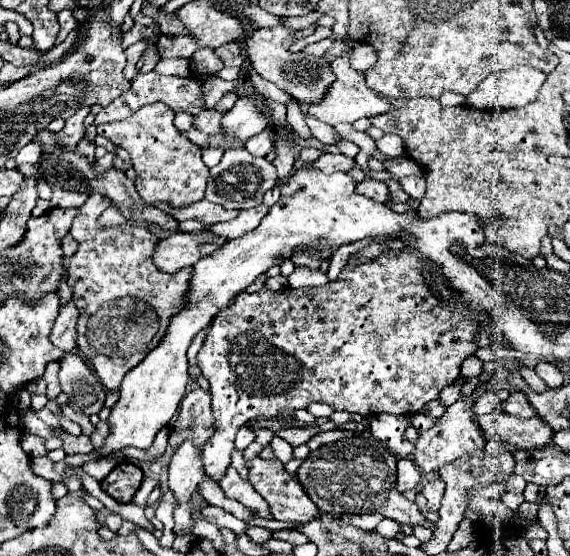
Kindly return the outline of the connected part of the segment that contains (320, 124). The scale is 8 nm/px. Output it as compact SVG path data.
M301 104L300 109L302 109L302 113L304 113L304 119L306 119L306 123L308 123L308 127L310 127L310 131L312 131L312 135L320 141L320 143L326 143L326 145L338 145L340 143L340 135L332 129L332 127L328 127L328 125L324 125L324 121L320 121L320 119L316 119L314 115L310 117L308 113L306 113L306 109L308 109L308 105Z

